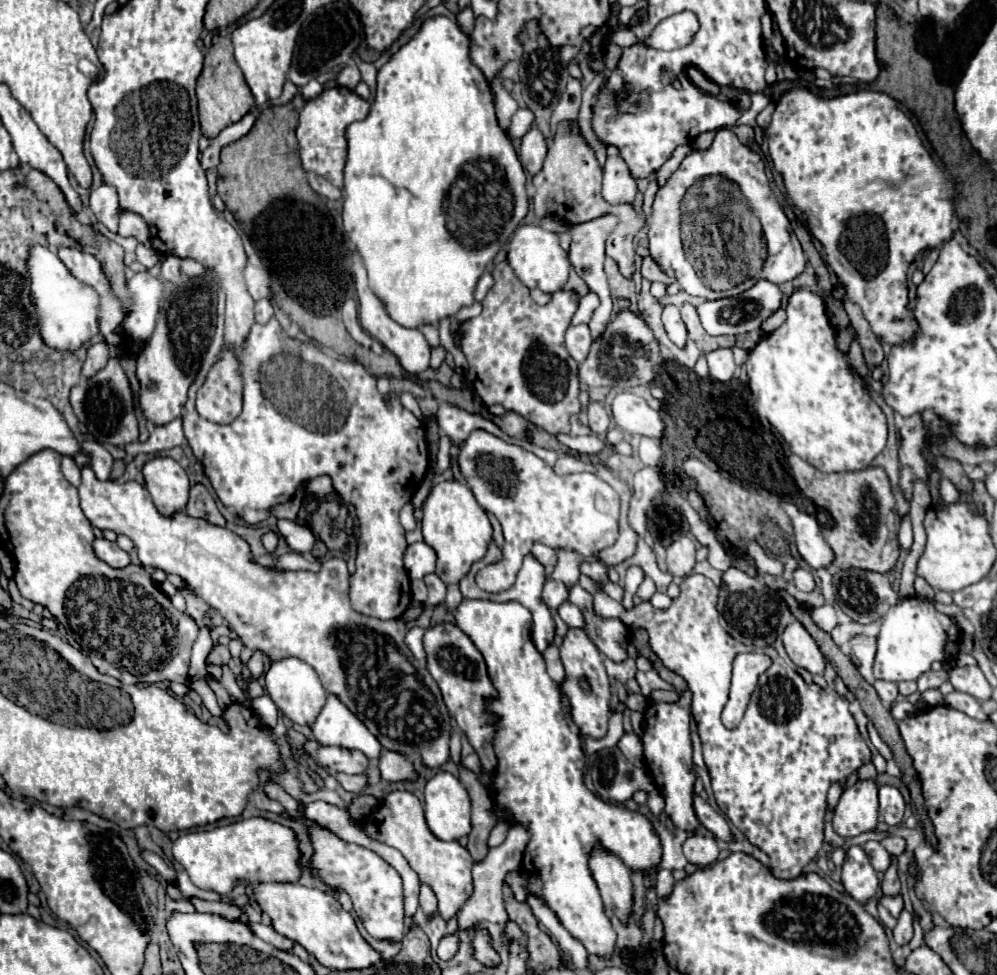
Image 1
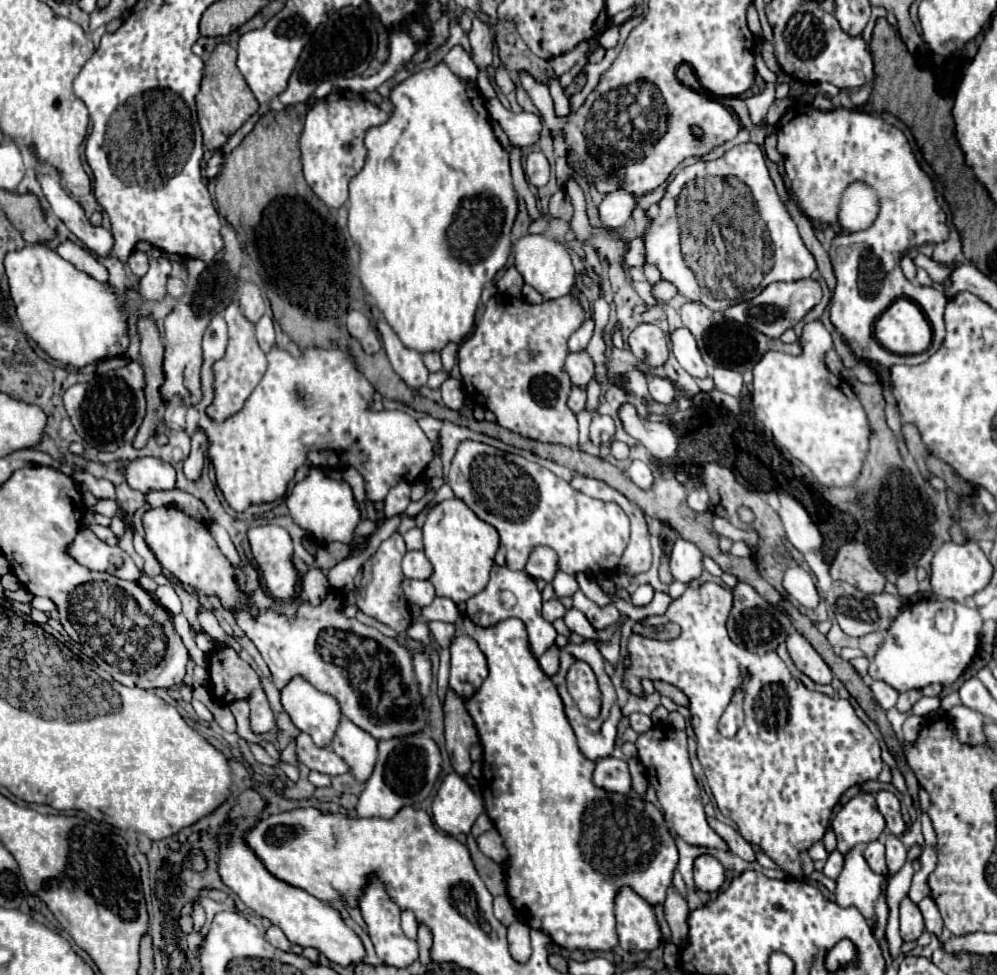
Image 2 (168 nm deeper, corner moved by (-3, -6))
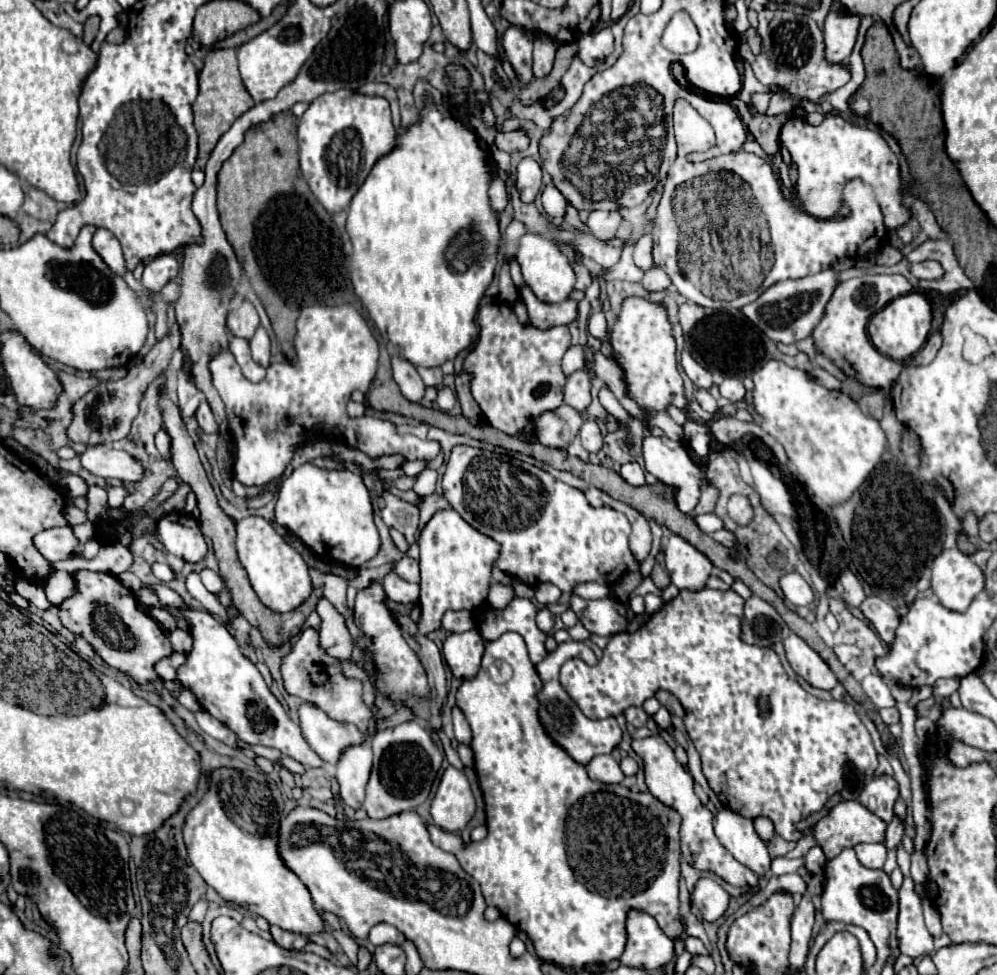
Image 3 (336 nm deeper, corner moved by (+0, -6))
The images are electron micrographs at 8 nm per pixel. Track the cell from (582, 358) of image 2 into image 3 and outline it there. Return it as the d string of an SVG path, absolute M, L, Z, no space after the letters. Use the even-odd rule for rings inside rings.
M578 370L572 376L568 376L564 386L564 404L572 406L574 410L582 414L590 406L590 380L586 372Z

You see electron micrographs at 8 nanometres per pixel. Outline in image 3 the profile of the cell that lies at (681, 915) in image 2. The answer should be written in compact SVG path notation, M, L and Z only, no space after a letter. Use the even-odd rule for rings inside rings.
M688 936L688 938L684 938L684 944L686 944L686 950L688 950L690 954L702 954L702 956L708 954L708 950L704 948L704 944L702 944L698 938Z

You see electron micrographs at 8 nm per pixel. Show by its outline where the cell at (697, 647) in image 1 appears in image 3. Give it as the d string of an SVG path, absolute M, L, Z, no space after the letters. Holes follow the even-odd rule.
M710 588L700 590L700 592L680 590L680 594L678 594L674 600L666 602L656 614L652 614L652 618L650 618L640 630L636 630L634 634L628 634L628 632L624 632L624 634L614 634L614 636L610 638L610 642L606 644L604 654L602 654L603 657L600 658L600 662L598 662L596 666L588 666L586 662L582 662L582 660L578 660L578 658L568 660L568 662L562 666L562 670L560 670L560 684L564 686L564 690L568 692L568 696L580 706L582 714L588 716L588 718L594 718L594 720L596 720L596 718L618 716L618 714L622 714L628 706L642 706L642 702L644 702L646 698L652 698L652 696L656 694L658 688L660 688L660 690L668 690L670 694L674 694L674 696L680 700L680 704L682 704L684 710L686 710L686 716L684 716L686 732L688 732L690 740L694 742L696 750L698 750L700 756L702 756L702 770L704 770L704 776L706 776L710 788L714 790L714 794L718 796L718 800L720 800L726 808L730 808L730 810L734 810L734 812L738 812L738 814L742 814L742 816L746 816L746 818L750 818L750 820L754 820L754 818L758 818L758 816L766 816L766 818L770 818L770 820L774 822L776 834L780 834L784 840L798 840L802 834L794 828L794 824L796 824L798 820L810 816L812 812L818 812L818 810L826 804L826 800L828 800L832 794L836 794L836 792L842 790L842 786L844 786L844 778L842 778L844 762L852 762L852 764L856 764L856 768L858 768L864 776L868 776L868 774L872 776L874 770L878 768L876 750L874 750L874 744L872 744L872 738L870 738L866 726L860 722L856 710L854 710L850 704L846 704L846 702L836 702L836 700L824 702L824 700L818 700L816 696L808 694L796 680L788 678L788 674L784 672L784 668L782 668L782 664L780 664L780 658L776 656L776 652L774 652L772 648L752 646L752 644L746 644L746 642L740 638L740 622L742 622L742 620L744 620L744 598L738 596L738 594L734 594L734 590L726 590L726 592L710 590Z

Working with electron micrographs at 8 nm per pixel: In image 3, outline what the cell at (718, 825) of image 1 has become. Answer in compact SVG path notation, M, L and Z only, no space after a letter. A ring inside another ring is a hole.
M720 810L714 820L714 832L720 844L744 866L764 876L770 870L770 856L766 844L756 834L752 820L736 814L734 810Z

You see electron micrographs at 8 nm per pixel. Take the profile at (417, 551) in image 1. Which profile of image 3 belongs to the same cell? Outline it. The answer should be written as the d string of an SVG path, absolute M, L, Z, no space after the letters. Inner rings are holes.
M404 556L404 558L396 564L394 572L396 572L402 580L406 580L406 582L420 582L418 560L412 560L412 558L408 558L408 556Z

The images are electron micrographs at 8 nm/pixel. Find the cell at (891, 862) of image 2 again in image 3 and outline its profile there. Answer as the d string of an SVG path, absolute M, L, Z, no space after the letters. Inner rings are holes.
M894 816L892 822L888 824L888 830L886 830L886 842L884 842L886 848L890 850L890 848L898 846L900 840L902 840L902 836L904 836L904 820L900 820L898 816Z

